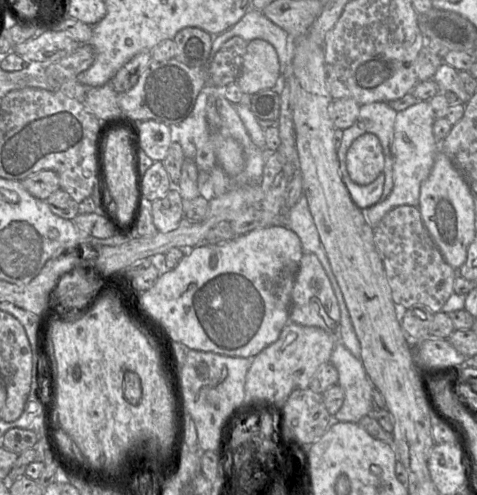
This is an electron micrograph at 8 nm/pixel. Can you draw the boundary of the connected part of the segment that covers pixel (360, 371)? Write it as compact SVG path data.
M341 342L335 344L330 363L337 369L337 385L344 391L343 404L334 415L334 419L340 422L358 423L362 417L373 412L373 384L361 361Z

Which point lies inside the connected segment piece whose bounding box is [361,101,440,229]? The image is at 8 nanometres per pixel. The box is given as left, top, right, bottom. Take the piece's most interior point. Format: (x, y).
(414, 148)

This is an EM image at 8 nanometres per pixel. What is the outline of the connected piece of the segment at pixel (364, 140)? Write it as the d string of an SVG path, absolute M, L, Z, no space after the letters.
M364 133L352 142L346 153L346 168L359 186L371 184L383 173L383 148L377 135Z

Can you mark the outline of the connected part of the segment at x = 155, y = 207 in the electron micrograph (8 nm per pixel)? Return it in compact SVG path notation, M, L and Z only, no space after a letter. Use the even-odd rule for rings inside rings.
M172 187L165 197L151 202L153 223L159 232L175 228L184 218L183 198L176 187Z

